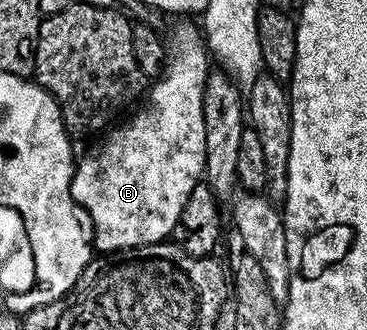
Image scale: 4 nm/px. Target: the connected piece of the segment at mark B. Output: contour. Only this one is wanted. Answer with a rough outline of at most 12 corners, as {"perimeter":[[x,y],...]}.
{"perimeter":[[181,24],[147,104],[76,162],[96,252],[162,243],[203,179],[209,52]]}

